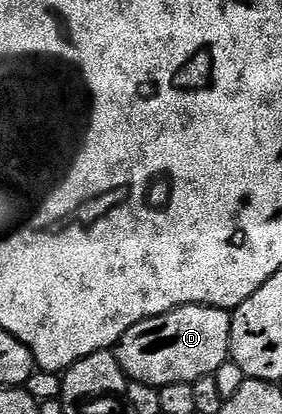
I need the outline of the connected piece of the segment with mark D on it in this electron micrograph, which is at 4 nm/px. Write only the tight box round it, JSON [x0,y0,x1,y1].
[117,306,231,386]

